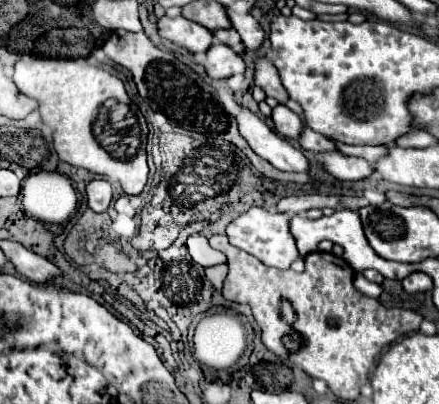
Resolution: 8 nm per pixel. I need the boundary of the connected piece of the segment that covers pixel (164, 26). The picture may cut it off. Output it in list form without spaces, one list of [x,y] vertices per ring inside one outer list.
[[[163,16],[157,22],[157,28],[159,28],[161,38],[165,38],[181,48],[187,48],[193,54],[207,52],[207,48],[213,44],[213,34],[207,32],[207,28],[187,20],[183,16],[177,16],[177,18]]]

